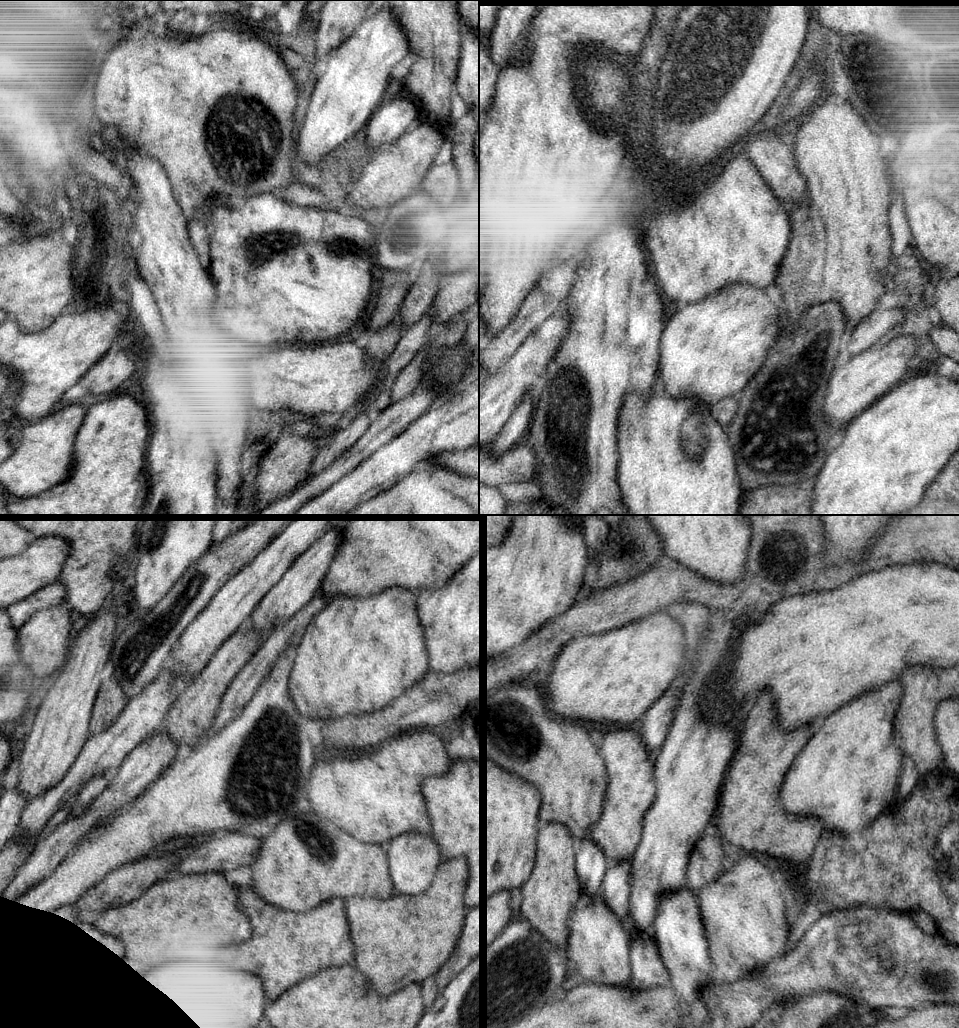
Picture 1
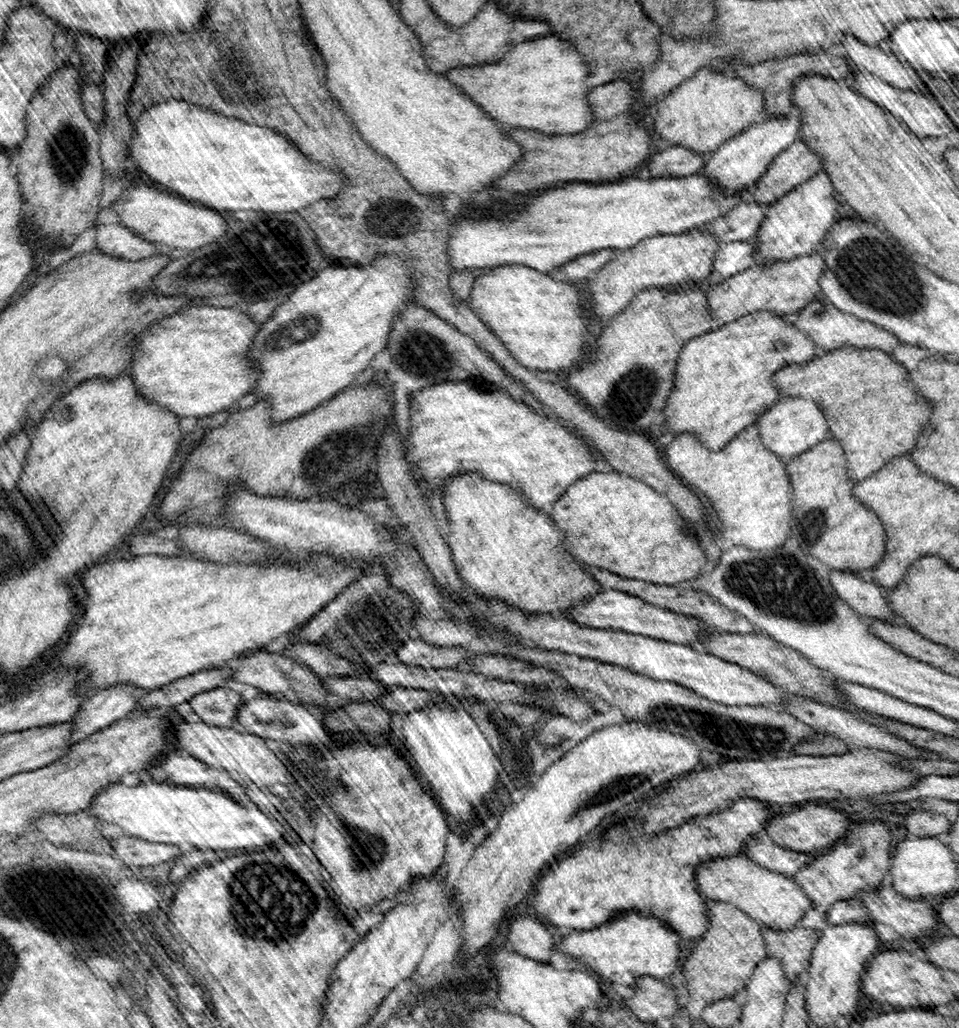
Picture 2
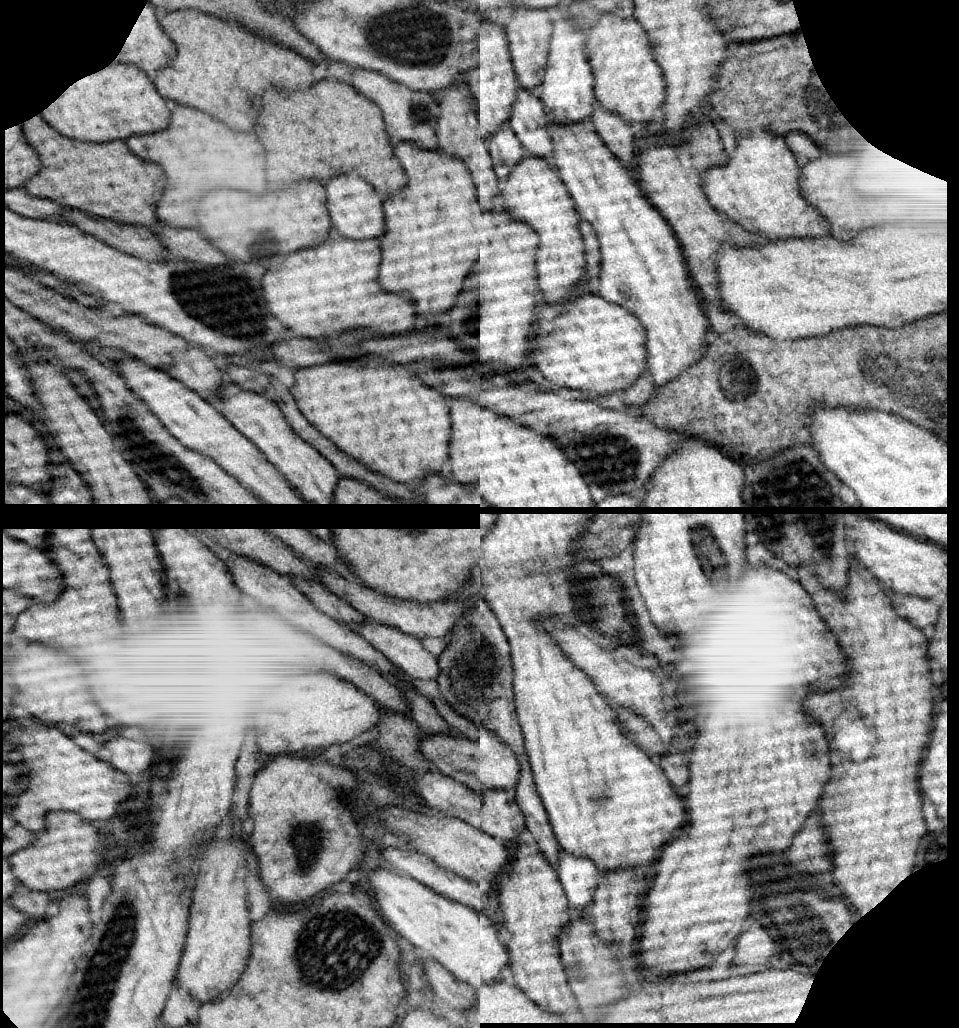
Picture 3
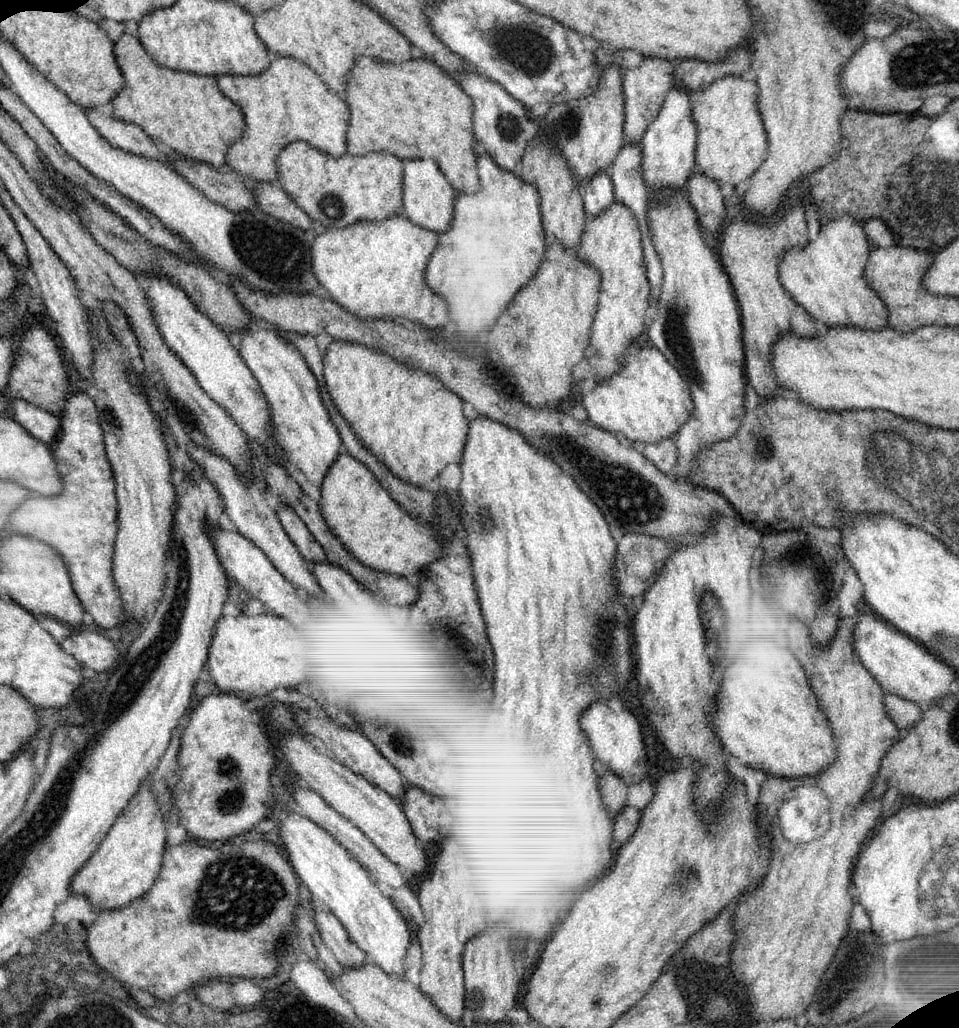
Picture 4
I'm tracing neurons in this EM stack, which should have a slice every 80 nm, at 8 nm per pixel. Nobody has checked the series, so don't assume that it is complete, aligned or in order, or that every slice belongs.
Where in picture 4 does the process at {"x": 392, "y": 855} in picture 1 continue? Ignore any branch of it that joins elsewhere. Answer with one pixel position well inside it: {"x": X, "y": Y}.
{"x": 428, "y": 196}

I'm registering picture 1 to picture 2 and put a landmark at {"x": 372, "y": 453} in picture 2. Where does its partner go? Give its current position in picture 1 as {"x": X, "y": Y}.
{"x": 551, "y": 449}

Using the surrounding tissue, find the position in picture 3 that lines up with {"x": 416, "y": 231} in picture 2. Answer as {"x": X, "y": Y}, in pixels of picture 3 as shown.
{"x": 712, "y": 371}

